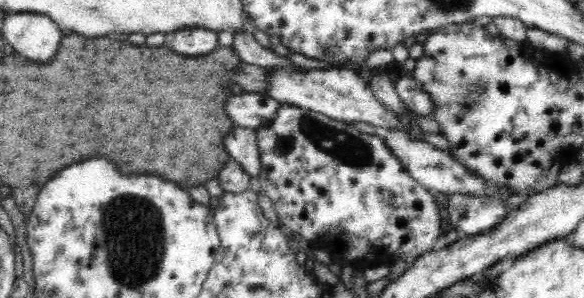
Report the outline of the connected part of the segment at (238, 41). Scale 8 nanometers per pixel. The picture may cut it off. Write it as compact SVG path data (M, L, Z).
M252 22L244 23L244 26L239 31L233 33L231 46L240 57L242 63L262 67L263 69L285 66L293 67L294 65L286 56L276 56L255 41L252 34L255 28Z

